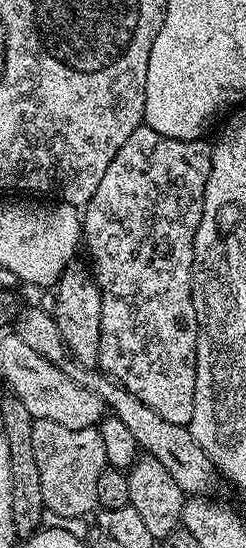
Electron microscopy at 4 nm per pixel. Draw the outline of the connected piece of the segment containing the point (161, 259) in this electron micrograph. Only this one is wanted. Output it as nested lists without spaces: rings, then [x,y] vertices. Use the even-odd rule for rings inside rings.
[[[142,126],[119,146],[119,154],[111,158],[111,162],[104,172],[95,194],[84,205],[81,217],[81,238],[84,251],[89,251],[93,259],[92,271],[99,290],[101,291],[101,337],[99,338],[99,354],[97,364],[102,372],[125,387],[139,402],[151,406],[159,418],[167,418],[167,422],[175,422],[188,426],[191,414],[195,414],[195,374],[197,373],[197,315],[193,305],[193,243],[201,215],[205,209],[205,191],[207,178],[211,174],[213,165],[213,149],[204,139],[176,140],[167,138],[148,126]]]

